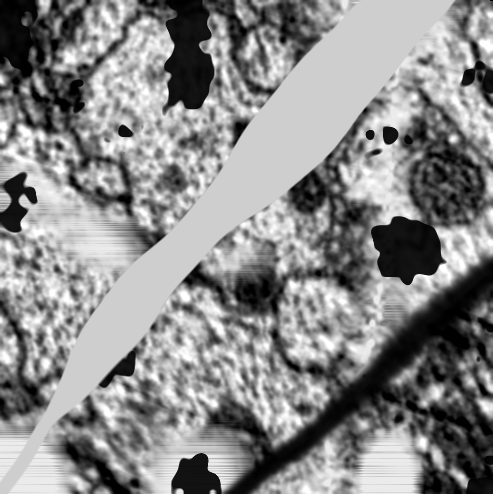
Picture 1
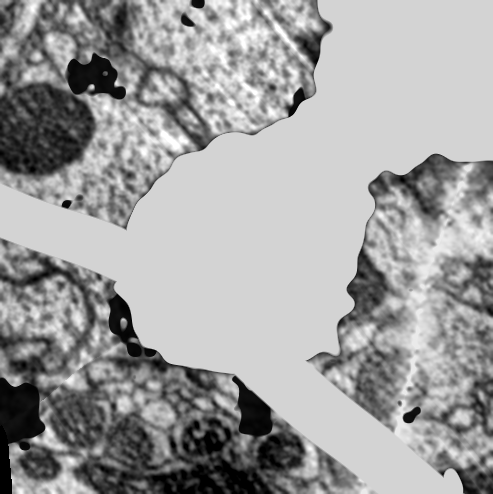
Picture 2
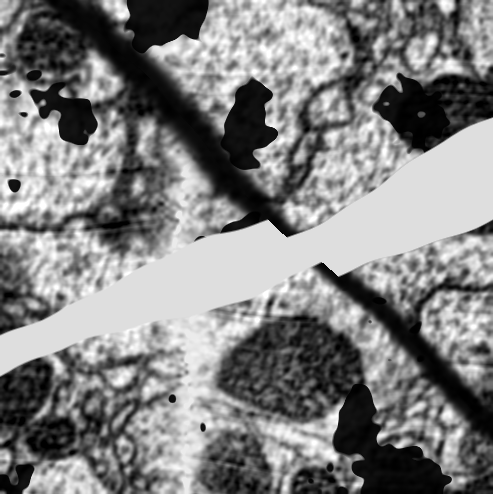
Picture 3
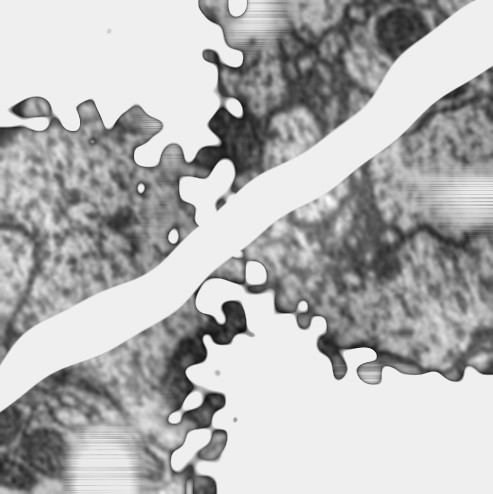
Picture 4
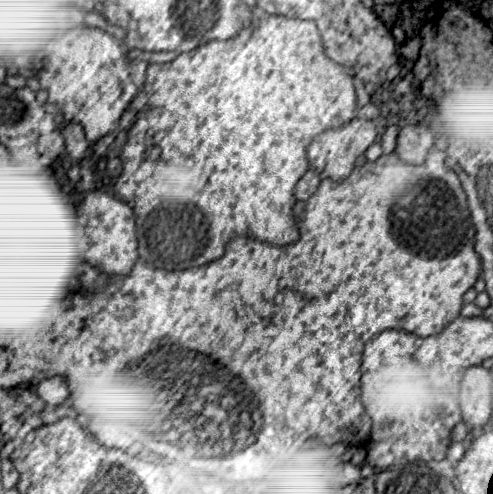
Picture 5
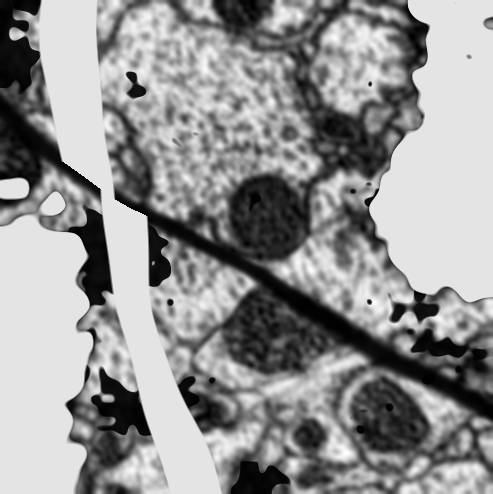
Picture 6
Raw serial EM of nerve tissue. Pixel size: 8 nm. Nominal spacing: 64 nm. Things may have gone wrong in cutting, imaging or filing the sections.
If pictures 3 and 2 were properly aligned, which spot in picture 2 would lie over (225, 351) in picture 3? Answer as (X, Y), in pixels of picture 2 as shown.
(384, 259)

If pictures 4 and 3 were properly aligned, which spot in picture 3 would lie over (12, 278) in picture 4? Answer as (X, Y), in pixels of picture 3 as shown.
(440, 343)

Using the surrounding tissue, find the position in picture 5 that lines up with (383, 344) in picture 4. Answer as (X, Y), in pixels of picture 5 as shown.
(37, 370)

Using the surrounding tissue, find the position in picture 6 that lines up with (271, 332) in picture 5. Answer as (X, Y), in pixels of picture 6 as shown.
(186, 280)

